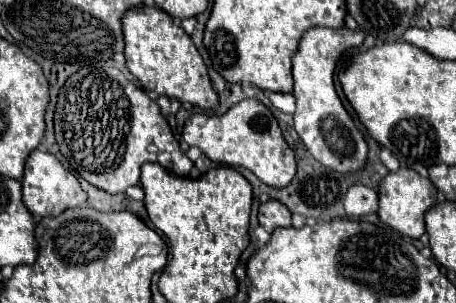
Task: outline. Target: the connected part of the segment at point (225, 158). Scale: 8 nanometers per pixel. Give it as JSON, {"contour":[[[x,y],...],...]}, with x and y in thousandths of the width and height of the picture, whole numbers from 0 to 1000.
{"contour":[[[533,327],[493,380],[419,380],[406,406],[397,452],[414,485],[436,485],[463,531],[507,551],[537,551],[559,571],[581,611],[607,624],[629,617],[651,571],[647,505],[625,472],[607,393],[564,327]]]}

